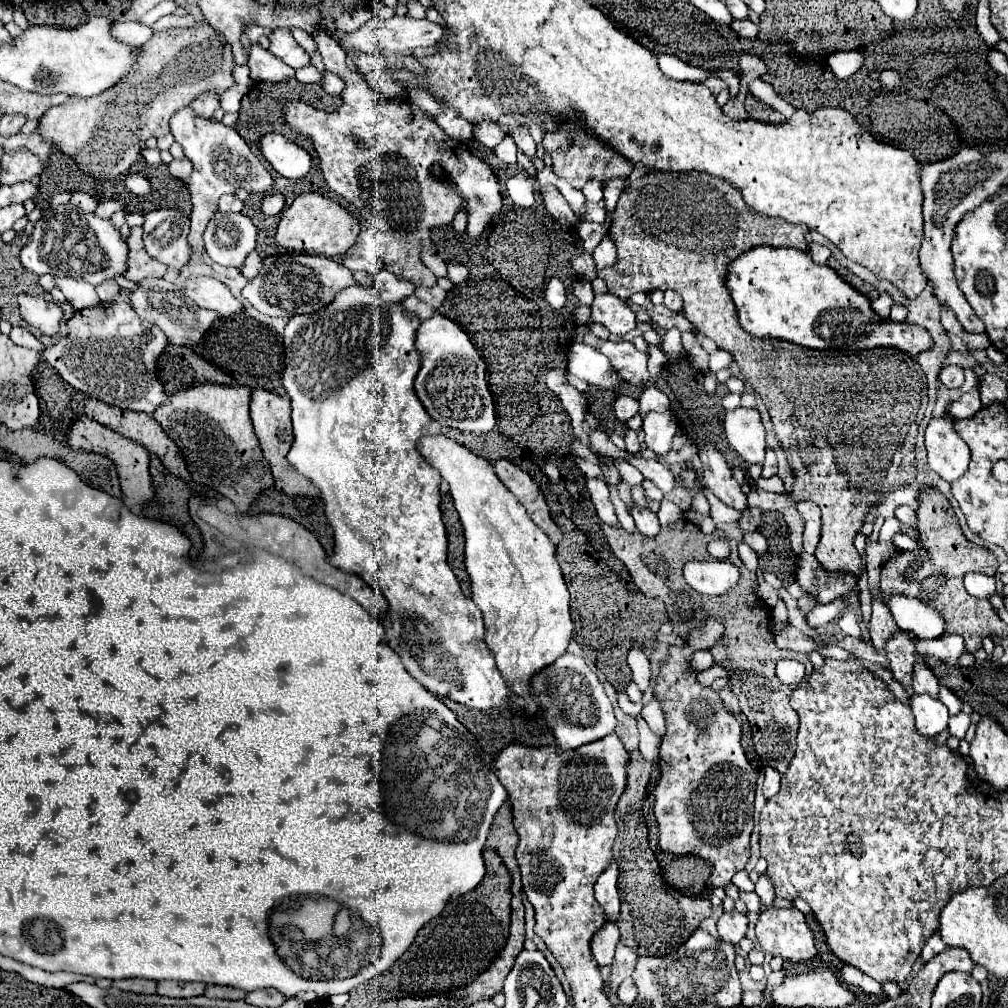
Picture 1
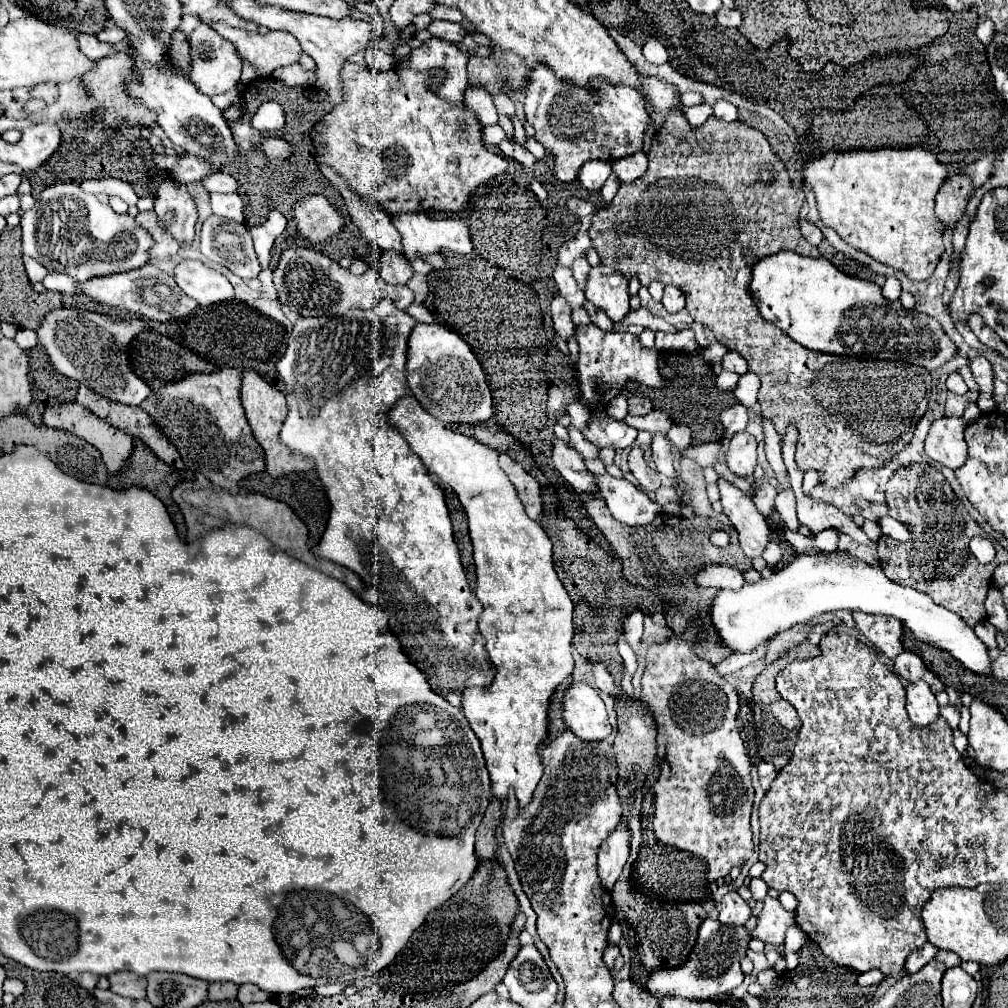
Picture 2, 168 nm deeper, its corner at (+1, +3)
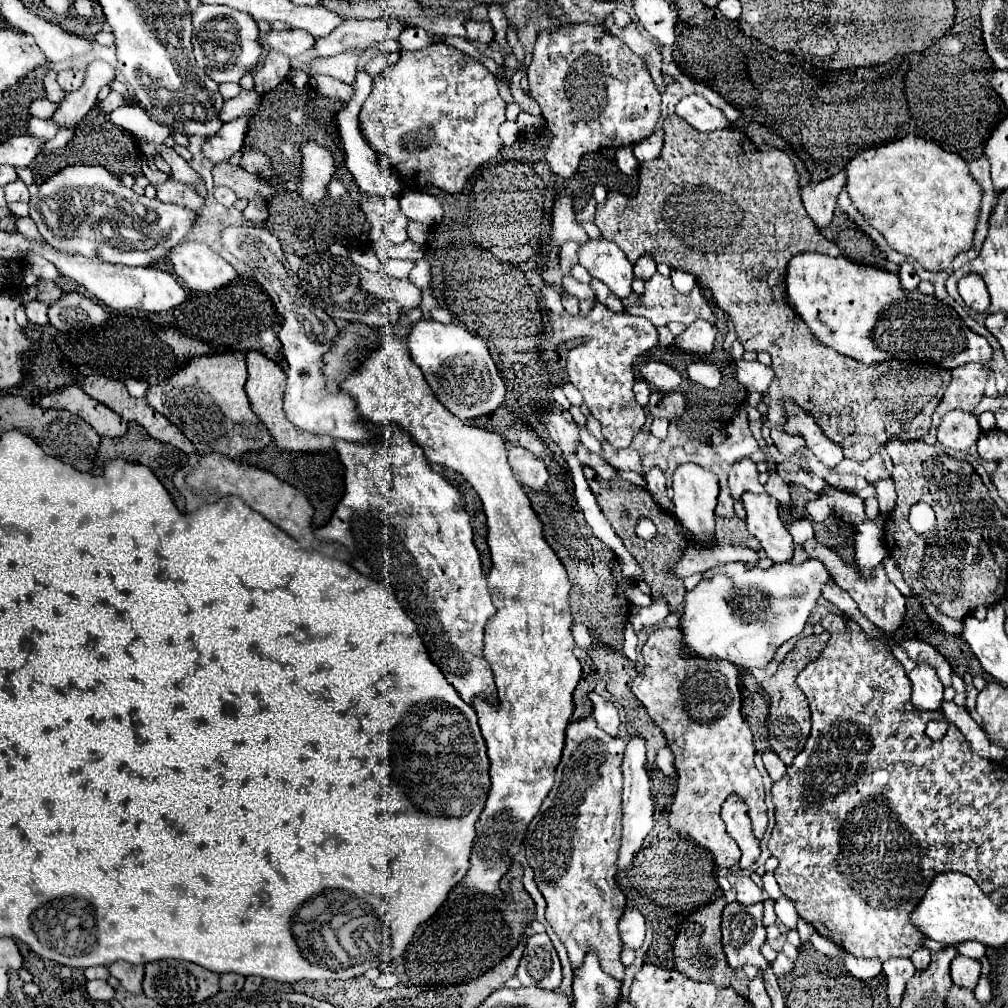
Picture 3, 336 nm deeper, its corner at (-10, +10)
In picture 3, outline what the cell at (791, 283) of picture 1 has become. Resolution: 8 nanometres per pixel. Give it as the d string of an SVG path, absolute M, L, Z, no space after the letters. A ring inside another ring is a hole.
M804 252L792 256L786 266L784 276L786 286L786 302L788 306L806 322L810 332L826 346L834 348L844 356L852 356L864 364L876 364L884 360L934 360L936 366L956 368L968 362L988 364L992 360L992 346L986 338L974 334L964 326L960 316L944 302L936 300L936 296L924 296L920 290L904 290L898 282L898 276L876 268L850 262L844 256L824 256L816 252Z

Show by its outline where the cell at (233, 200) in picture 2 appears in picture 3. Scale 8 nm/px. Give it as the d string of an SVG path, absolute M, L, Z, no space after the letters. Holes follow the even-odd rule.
M216 186L216 188L214 188L214 198L216 198L220 204L224 204L224 206L234 206L234 202L240 200L238 194L236 194L234 190L226 188L226 186Z

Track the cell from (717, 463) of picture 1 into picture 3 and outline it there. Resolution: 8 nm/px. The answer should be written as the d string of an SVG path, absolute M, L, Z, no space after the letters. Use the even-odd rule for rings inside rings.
M746 492L742 494L742 504L746 508L746 526L752 536L758 538L768 558L772 558L774 562L788 562L792 558L794 544L780 518L778 502L766 492Z

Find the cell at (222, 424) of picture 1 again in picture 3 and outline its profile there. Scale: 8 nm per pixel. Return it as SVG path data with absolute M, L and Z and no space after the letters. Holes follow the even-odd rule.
M230 352L230 354L214 354L214 356L200 356L192 358L186 368L170 376L168 380L160 382L158 386L150 386L146 400L148 404L158 410L162 416L166 416L178 430L196 446L198 454L206 452L220 452L226 458L238 460L242 454L252 450L262 450L272 442L272 436L268 434L268 428L262 424L262 420L252 412L250 400L244 392L246 384L246 358L244 352Z

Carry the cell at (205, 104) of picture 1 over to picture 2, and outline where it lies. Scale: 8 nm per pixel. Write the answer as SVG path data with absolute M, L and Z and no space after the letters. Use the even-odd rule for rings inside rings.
M197 27L191 31L189 35L189 45L191 45L191 67L189 67L189 77L193 79L193 83L199 87L199 91L203 91L205 95L213 97L217 93L225 93L233 87L239 85L239 77L241 77L241 57L237 55L233 43L229 43L227 39L223 39L215 29L207 27L205 33L197 33Z

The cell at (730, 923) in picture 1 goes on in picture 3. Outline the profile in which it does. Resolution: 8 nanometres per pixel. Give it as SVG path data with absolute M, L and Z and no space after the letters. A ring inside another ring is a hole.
M740 876L734 884L736 888L736 900L744 906L752 906L756 902L762 902L762 890L746 876Z

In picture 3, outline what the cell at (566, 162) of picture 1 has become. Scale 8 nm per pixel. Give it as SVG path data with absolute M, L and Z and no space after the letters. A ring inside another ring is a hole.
M590 22L540 32L528 68L528 84L554 136L546 160L562 178L572 178L580 158L588 152L638 144L648 138L660 118L660 92L642 58Z

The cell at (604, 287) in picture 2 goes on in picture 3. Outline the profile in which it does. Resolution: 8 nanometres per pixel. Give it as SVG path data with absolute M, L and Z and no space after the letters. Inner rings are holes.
M588 240L578 250L580 264L598 280L602 280L620 300L632 294L634 266L626 254L608 240Z

